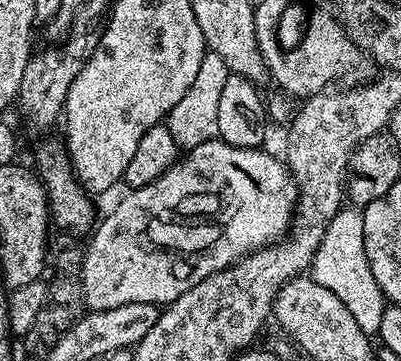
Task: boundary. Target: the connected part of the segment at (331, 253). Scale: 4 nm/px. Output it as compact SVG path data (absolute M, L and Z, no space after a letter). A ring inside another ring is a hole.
M362 209L339 210L337 216L333 216L333 220L327 224L327 232L315 253L315 259L311 261L309 277L317 284L321 284L321 288L329 288L329 292L333 292L333 296L337 296L337 300L341 300L341 304L349 308L349 313L353 315L353 320L357 320L361 332L375 336L381 328L385 299L373 276L373 268L369 266L364 228Z

